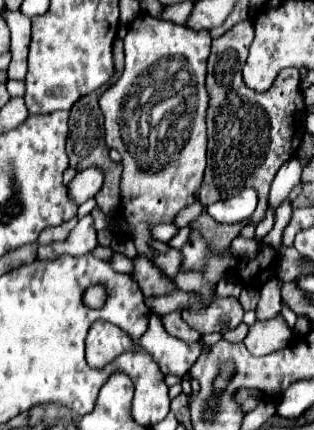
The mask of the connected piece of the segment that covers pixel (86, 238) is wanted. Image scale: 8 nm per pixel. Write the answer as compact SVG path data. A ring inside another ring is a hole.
M83 216L79 218L79 224L75 226L75 230L71 232L71 236L67 236L67 240L55 244L53 248L41 248L39 246L39 260L55 260L61 254L69 254L69 256L85 256L89 252L93 252L93 248L97 248L97 232L93 226L93 218L91 216Z

